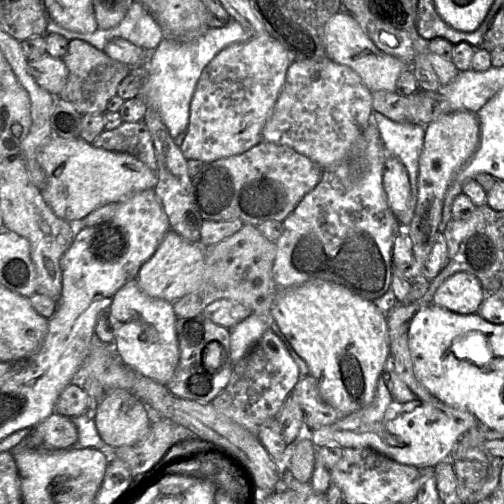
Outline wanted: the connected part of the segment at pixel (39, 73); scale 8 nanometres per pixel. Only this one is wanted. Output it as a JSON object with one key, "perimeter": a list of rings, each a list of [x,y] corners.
{"perimeter":[[[46,53],[37,60],[30,60],[28,65],[37,84],[54,97],[59,97],[68,77],[68,69],[63,60]]]}

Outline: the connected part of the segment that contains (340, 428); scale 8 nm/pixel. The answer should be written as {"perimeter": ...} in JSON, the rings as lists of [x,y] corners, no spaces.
{"perimeter":[[[389,354],[388,367],[378,379],[373,402],[361,411],[313,430],[311,441],[316,448],[370,448],[400,464],[424,471],[448,460],[460,436],[477,423],[476,417],[467,410],[451,407],[442,401],[429,403],[416,396],[392,368]]]}

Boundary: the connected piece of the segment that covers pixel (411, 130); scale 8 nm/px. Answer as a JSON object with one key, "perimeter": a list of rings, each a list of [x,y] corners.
{"perimeter":[[[373,112],[373,118],[387,154],[400,160],[408,173],[411,196],[405,214],[399,216],[399,224],[402,228],[407,228],[411,223],[417,203],[418,162],[423,148],[426,125],[398,123],[378,112]]]}

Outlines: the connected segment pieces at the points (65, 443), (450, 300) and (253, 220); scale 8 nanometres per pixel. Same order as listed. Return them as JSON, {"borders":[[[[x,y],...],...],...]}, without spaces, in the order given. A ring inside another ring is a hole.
{"borders":[[[[55,412],[36,428],[43,437],[43,446],[46,449],[67,449],[78,439],[78,430],[71,418]]],[[[457,272],[436,290],[432,304],[458,314],[474,314],[478,312],[485,295],[475,275]]],[[[261,141],[248,151],[205,163],[192,178],[192,195],[203,221],[239,220],[257,227],[266,221],[283,222],[321,179],[323,169],[284,145]]]]}

